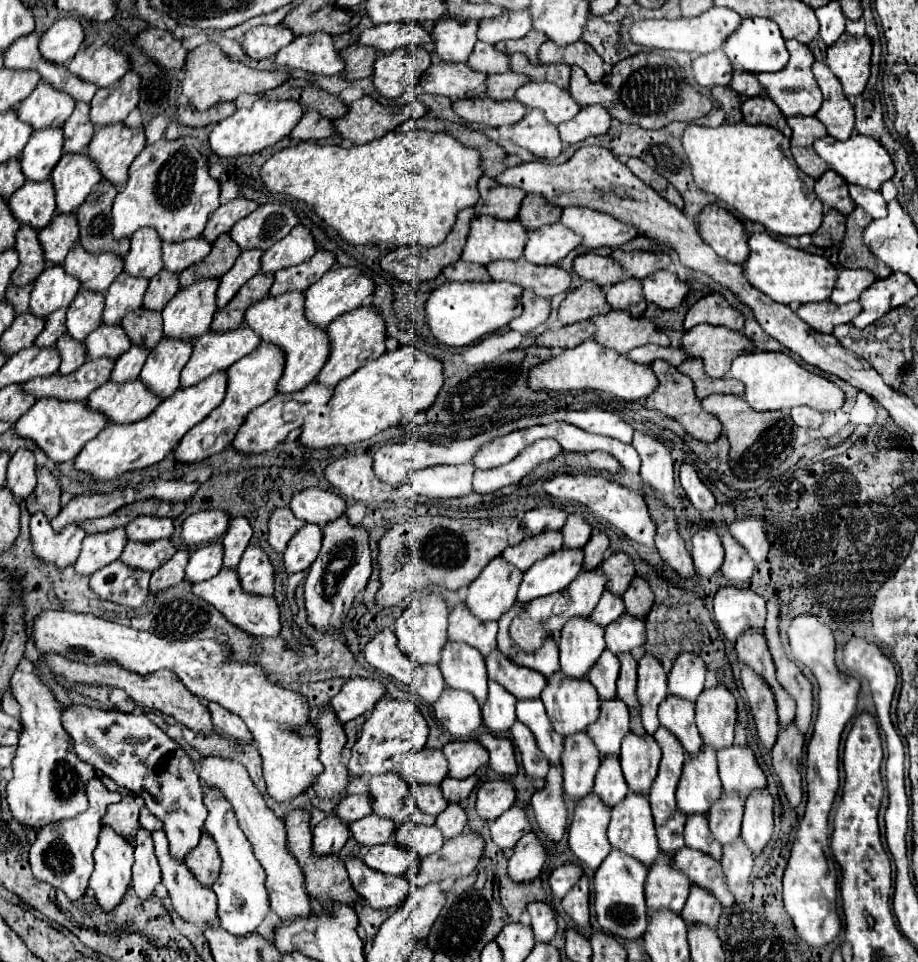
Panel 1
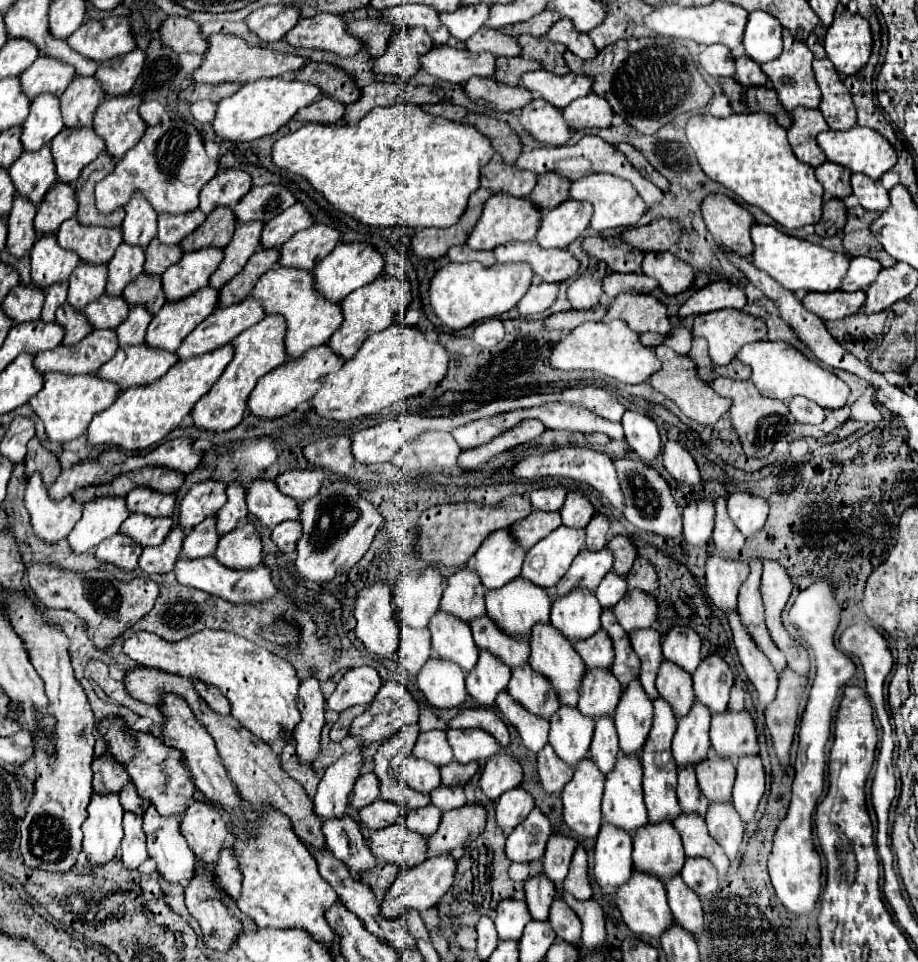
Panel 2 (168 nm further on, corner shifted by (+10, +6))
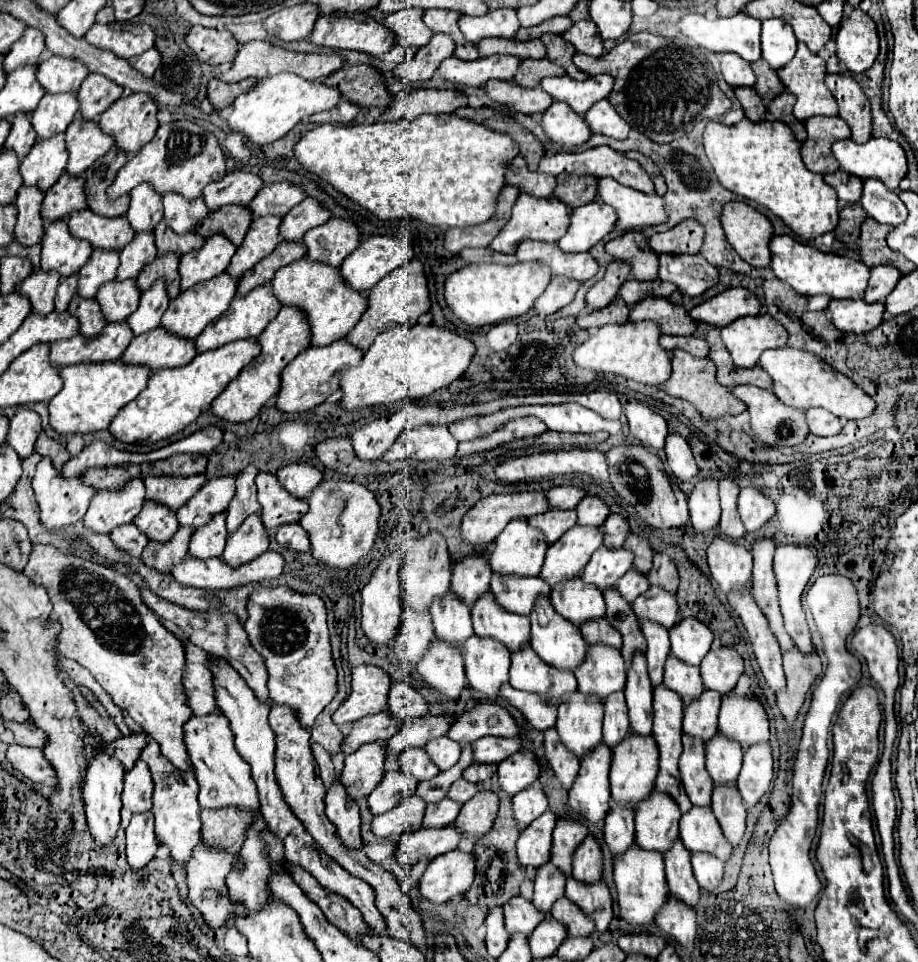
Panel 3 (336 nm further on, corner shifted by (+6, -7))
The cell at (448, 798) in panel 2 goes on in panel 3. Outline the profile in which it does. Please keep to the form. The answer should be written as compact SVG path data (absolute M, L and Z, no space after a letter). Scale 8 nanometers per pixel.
M457 779L457 783L453 783L453 787L449 789L449 797L451 799L455 799L455 801L459 801L459 803L465 803L465 801L469 801L473 795L477 793L477 785L475 783L469 783L467 779Z

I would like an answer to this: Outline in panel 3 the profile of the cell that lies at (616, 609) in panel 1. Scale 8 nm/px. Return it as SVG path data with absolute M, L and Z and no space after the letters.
M629 569L619 581L617 581L617 591L629 601L633 603L641 593L645 593L645 589L649 589L649 581L645 573L639 573L637 569Z

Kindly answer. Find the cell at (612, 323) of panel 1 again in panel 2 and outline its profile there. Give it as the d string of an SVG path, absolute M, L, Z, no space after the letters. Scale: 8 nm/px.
M619 294L609 306L603 322L611 322L615 318L625 320L637 334L669 334L671 330L671 320L667 318L665 306L651 294Z

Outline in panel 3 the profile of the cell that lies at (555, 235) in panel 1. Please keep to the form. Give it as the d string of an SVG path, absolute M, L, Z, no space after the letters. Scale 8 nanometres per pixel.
M591 201L571 213L569 231L557 241L557 245L569 253L589 251L613 231L615 221L617 213L613 211L613 207L601 201Z

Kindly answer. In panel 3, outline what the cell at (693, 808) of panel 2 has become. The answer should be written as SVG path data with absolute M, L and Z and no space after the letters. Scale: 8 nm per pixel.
M683 735L679 771L691 803L707 807L711 803L713 779L709 779L709 773L705 769L705 743L697 743L697 739L689 739L689 735Z

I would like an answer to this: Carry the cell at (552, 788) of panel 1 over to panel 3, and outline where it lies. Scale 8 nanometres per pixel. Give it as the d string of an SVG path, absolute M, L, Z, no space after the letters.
M555 727L545 731L545 751L547 751L549 765L553 767L557 779L569 789L577 777L579 759L577 759L577 755L571 755L571 751L565 747L565 743L561 743Z

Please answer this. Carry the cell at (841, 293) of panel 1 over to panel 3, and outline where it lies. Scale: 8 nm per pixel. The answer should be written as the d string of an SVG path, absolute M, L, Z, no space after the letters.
M889 265L873 267L869 287L867 287L863 299L867 303L885 301L885 295L889 295L889 291L893 291L893 287L899 283L899 279L901 279L901 273L897 273L895 267L889 267Z

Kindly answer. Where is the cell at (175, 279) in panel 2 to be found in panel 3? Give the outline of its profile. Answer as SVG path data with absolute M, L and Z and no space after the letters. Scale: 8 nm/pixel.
M209 235L209 239L205 239L205 245L201 249L181 257L179 263L181 289L189 289L201 281L211 279L213 275L223 273L235 251L237 247L233 247L233 243L225 239L225 235Z

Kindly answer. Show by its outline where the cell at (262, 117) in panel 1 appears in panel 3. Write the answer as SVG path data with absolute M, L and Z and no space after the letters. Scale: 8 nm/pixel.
M277 73L257 81L247 93L239 95L233 103L229 125L235 133L241 133L245 139L263 145L273 143L287 135L299 121L309 119L313 113L327 111L341 101L341 93L333 87L327 87L321 81L307 81L293 73Z

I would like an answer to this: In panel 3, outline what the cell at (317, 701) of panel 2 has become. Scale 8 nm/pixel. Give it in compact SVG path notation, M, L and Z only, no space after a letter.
M285 585L259 587L249 595L243 629L253 649L267 661L271 701L295 709L301 725L311 729L317 715L337 693L337 671L331 657L323 599Z

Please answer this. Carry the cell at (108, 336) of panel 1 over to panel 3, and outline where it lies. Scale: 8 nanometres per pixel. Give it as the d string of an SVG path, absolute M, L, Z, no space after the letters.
M113 279L113 283L101 285L101 291L97 293L97 301L109 323L125 321L137 309L139 297L141 289L137 287L135 279L125 279L125 281Z

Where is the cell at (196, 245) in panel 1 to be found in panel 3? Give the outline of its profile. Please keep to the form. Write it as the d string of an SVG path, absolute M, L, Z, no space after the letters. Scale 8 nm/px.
M163 195L165 205L165 219L167 225L175 233L187 233L191 231L201 219L209 215L209 209L205 207L203 199L183 199L183 195Z

